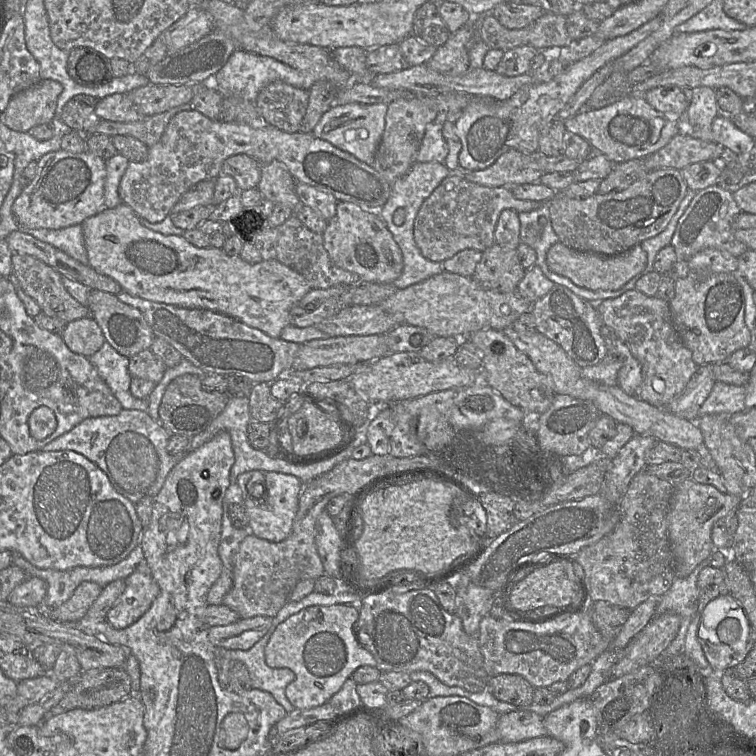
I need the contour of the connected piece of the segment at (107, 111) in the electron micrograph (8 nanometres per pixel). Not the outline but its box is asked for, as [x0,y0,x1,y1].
[94,93,143,122]

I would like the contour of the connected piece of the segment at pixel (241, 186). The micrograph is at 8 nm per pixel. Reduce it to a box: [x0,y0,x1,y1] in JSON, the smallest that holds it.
[221,154,261,191]

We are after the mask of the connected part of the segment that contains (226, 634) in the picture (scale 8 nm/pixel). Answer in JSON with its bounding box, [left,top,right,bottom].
[207,617,273,650]

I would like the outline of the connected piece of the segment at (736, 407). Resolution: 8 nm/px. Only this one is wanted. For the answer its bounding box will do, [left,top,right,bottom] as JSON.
[699,381,746,416]

